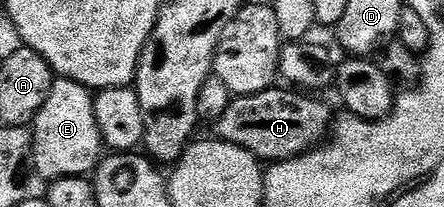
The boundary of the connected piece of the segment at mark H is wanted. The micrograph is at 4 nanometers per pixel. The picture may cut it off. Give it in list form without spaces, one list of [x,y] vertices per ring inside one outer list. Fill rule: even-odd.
[[[273,85],[262,93],[233,98],[230,109],[214,125],[214,135],[217,140],[241,146],[260,161],[279,161],[304,155],[320,146],[329,138],[333,123],[334,114],[320,97]]]

